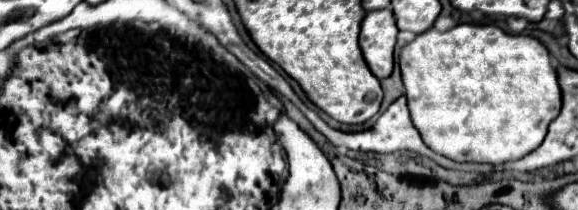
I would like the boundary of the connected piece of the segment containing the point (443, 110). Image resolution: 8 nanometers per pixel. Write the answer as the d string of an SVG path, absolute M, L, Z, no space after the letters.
M463 23L457 25L445 33L439 33L437 29L429 29L421 35L417 35L411 43L407 43L401 53L399 53L399 67L401 67L401 77L405 85L405 95L407 95L407 107L411 113L411 121L419 135L423 135L423 143L427 143L435 153L455 159L459 163L491 163L491 165L501 165L507 161L517 161L537 149L547 133L549 123L559 115L561 109L561 91L557 91L557 75L555 69L549 65L549 53L547 49L535 39L527 35L509 35L503 29L495 25L473 25L473 23Z

